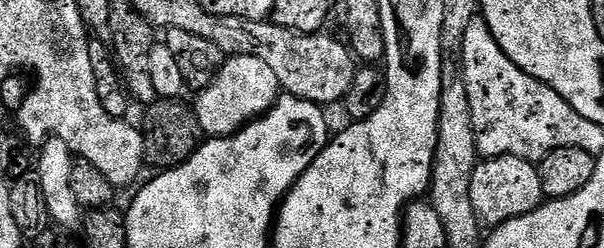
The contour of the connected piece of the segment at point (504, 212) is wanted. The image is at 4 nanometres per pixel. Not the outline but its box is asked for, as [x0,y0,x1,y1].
[471,156,545,228]

